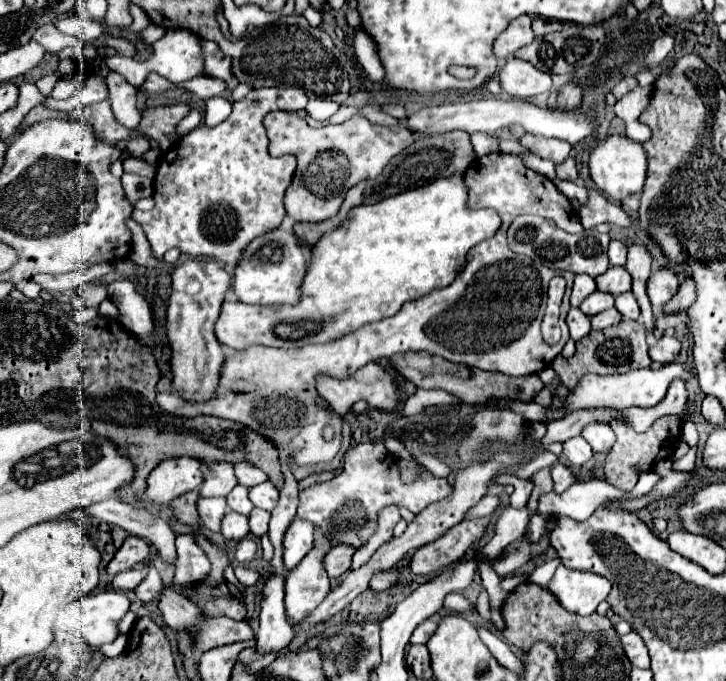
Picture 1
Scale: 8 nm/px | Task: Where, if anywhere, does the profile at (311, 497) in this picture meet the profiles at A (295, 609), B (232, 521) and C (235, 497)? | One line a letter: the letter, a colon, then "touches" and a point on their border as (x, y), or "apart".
A: touches (328, 538)
B: apart
C: apart

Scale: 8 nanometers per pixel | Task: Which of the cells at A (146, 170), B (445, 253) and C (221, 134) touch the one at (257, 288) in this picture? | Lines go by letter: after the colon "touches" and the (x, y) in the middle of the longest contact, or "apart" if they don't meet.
A: apart
B: touches (282, 303)
C: touches (251, 240)

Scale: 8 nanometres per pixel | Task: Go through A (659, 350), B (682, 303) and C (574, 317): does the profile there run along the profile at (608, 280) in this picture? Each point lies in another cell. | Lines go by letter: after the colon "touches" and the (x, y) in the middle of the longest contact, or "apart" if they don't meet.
A: apart
B: apart
C: apart

